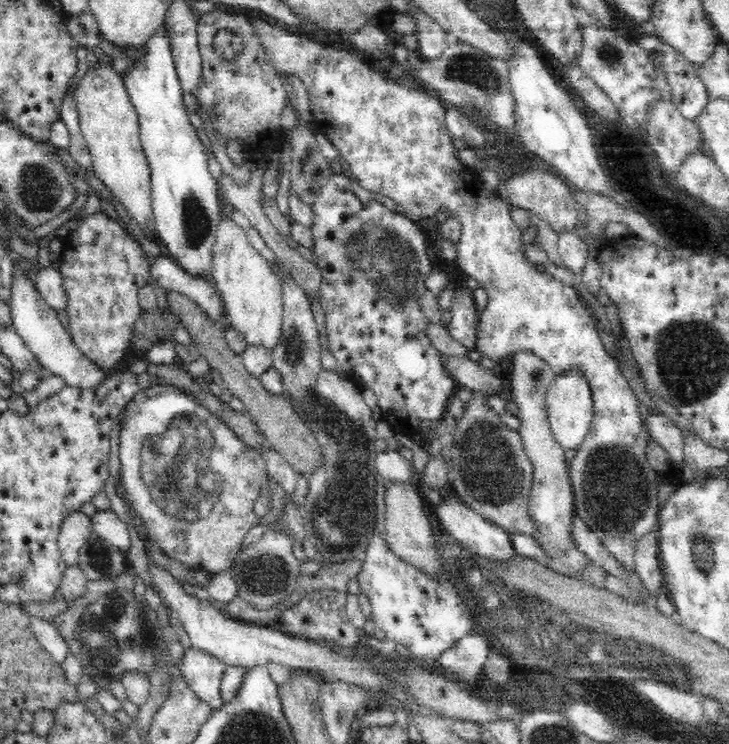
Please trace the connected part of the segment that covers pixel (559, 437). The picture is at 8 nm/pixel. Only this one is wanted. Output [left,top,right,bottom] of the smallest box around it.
[545,374,593,457]

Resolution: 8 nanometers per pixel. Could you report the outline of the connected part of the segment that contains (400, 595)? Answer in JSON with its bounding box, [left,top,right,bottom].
[357,469,470,663]

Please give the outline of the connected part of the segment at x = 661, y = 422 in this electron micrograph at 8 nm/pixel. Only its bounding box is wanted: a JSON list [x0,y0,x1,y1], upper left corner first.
[646,413,684,462]

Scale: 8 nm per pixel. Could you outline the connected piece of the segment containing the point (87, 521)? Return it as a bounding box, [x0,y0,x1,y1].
[60,514,98,564]

